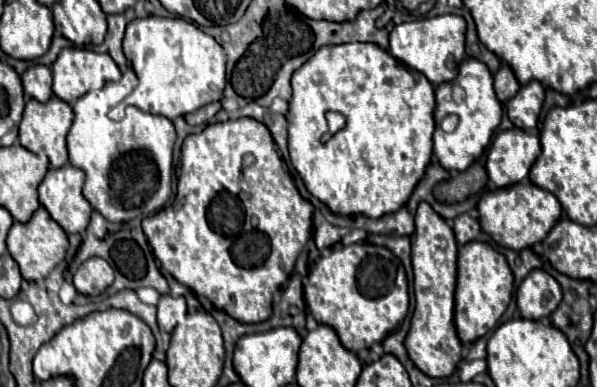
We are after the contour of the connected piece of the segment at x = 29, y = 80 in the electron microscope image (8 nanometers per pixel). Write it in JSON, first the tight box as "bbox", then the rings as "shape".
{"bbox":[21,64,53,102],"shape":[[[43,64],[31,66],[31,68],[27,68],[21,74],[21,80],[23,80],[25,94],[33,96],[35,100],[47,102],[47,98],[53,96],[53,90],[51,90],[53,76],[51,76],[51,68],[49,66],[43,66]]]}

